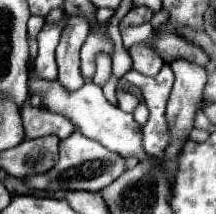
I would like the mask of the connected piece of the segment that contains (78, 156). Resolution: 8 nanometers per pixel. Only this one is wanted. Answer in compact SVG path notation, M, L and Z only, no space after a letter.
M73 132L69 138L59 142L59 162L43 174L23 178L23 184L27 184L31 190L47 190L47 192L57 192L57 190L101 192L123 170L125 170L125 160L121 156L115 156L115 152L103 148L101 144L95 144L95 140L87 140L87 136L83 136L81 132Z

